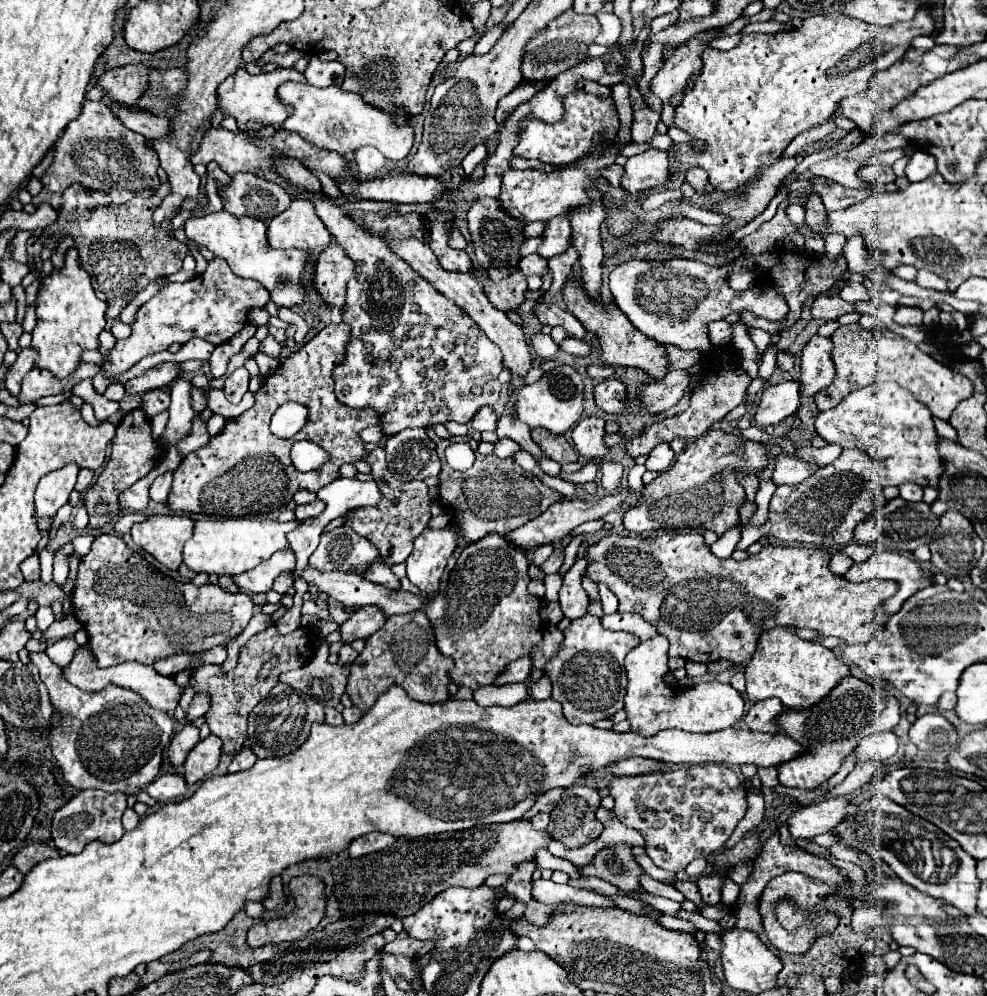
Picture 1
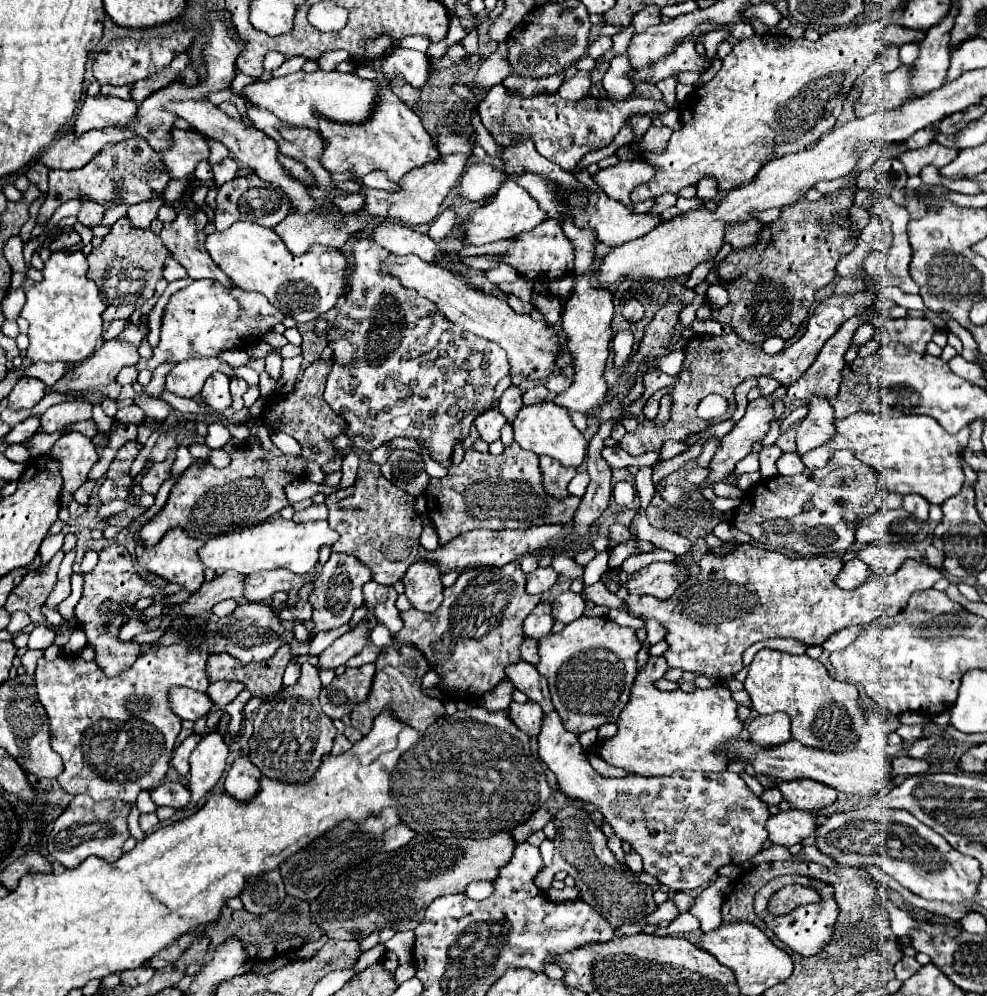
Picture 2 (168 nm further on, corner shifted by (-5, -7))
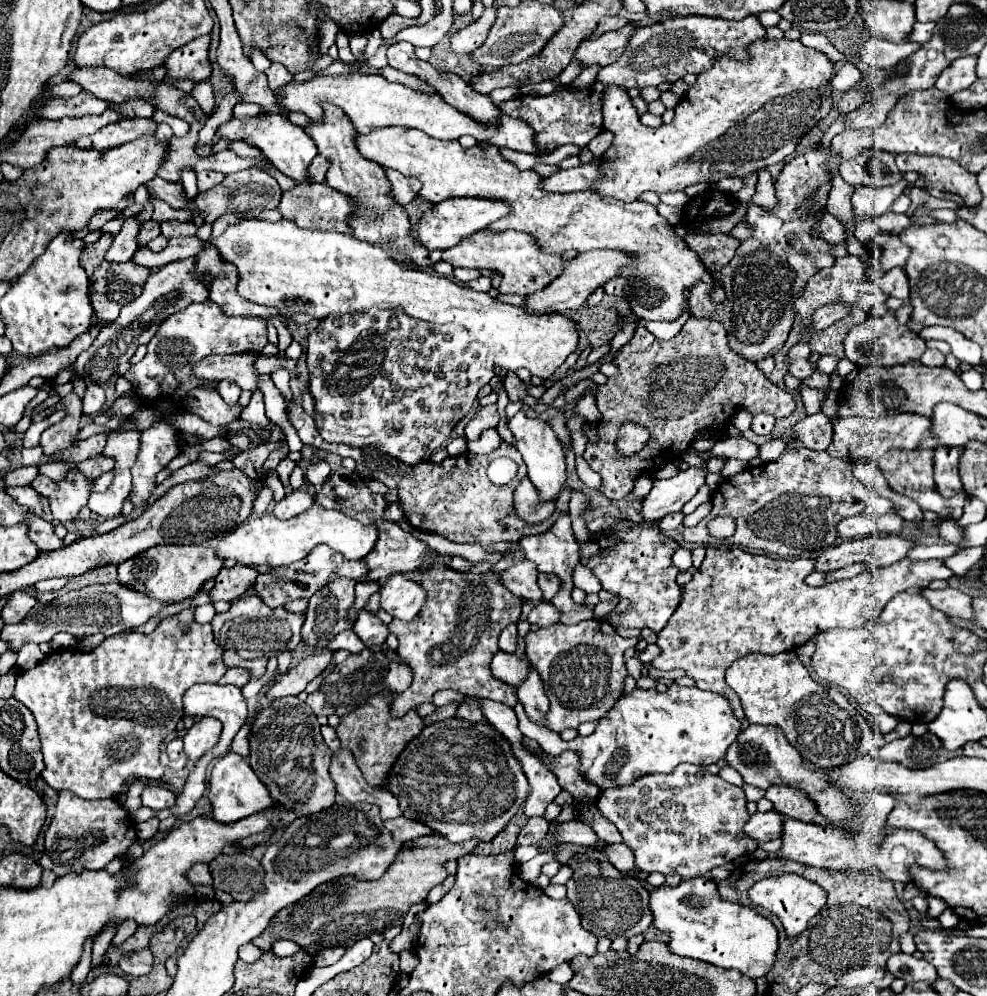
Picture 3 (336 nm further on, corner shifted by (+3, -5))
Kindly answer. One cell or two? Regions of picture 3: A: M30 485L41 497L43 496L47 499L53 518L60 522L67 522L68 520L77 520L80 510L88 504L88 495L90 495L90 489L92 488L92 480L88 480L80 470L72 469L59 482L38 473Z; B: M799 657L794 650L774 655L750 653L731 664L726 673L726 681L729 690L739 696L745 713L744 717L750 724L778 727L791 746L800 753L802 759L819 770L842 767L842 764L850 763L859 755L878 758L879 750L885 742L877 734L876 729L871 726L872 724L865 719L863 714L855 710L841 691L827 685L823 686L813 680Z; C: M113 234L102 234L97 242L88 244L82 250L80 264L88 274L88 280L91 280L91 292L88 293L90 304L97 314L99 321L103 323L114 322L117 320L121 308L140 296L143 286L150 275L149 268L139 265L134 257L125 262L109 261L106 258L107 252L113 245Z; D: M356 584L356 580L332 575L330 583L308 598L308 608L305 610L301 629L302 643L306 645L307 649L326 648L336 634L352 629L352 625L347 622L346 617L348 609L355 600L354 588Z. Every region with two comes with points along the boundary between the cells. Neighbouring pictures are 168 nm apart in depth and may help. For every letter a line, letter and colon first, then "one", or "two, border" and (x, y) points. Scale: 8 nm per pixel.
A: one
B: one
C: one
D: one

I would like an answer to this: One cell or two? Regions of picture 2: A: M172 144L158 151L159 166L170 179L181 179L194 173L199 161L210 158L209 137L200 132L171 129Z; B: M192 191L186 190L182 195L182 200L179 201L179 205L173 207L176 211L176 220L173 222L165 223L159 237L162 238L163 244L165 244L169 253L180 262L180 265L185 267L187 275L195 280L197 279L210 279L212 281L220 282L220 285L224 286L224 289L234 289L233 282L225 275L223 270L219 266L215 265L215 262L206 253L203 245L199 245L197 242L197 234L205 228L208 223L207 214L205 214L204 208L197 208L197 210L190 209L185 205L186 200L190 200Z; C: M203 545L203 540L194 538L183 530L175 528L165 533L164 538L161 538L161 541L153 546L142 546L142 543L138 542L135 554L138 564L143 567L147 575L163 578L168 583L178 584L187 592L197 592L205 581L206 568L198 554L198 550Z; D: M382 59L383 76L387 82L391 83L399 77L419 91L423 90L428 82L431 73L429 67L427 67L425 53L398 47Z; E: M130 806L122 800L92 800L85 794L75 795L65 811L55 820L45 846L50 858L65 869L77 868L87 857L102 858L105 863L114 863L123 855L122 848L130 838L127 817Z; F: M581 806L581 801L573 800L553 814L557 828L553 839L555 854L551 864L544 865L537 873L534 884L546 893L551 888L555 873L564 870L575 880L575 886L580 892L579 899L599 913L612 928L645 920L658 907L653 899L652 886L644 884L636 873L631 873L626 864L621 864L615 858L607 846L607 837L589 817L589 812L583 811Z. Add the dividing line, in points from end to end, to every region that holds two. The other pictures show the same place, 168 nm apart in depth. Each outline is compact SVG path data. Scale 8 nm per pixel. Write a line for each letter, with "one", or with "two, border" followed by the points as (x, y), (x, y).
A: one
B: one
C: one
D: one
E: one
F: one

